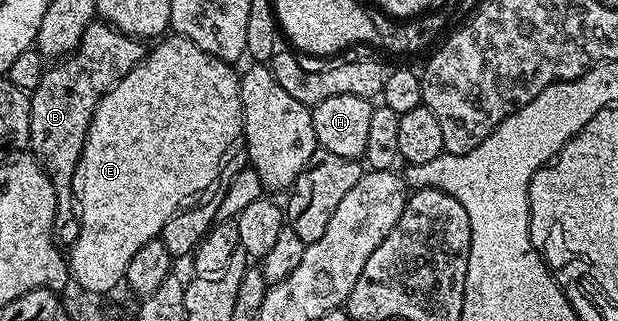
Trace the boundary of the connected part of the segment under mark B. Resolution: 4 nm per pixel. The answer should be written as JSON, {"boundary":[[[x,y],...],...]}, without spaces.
{"boundary":[[[97,19],[83,31],[83,39],[77,50],[60,58],[45,70],[39,87],[35,87],[29,99],[31,127],[29,149],[34,161],[38,161],[51,179],[57,196],[55,237],[62,246],[72,247],[81,230],[81,218],[77,215],[73,200],[73,180],[91,119],[99,99],[111,91],[143,60],[147,49],[138,38],[129,37],[111,25]]]}

